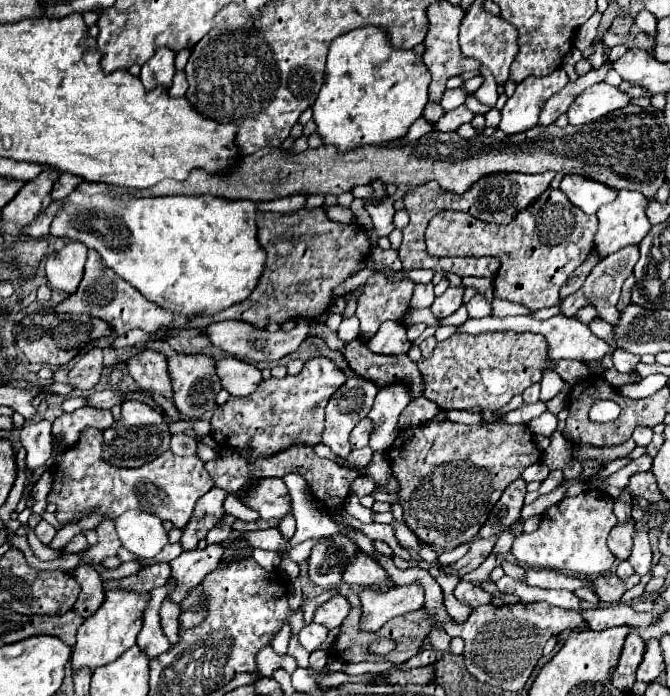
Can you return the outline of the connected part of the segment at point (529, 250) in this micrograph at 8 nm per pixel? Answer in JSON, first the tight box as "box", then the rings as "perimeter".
{"box":[426,188,596,310],"perimeter":[[[548,188],[510,224],[488,224],[468,212],[442,210],[428,224],[426,246],[432,256],[496,256],[500,270],[494,276],[494,296],[538,310],[560,302],[558,290],[594,248],[596,228],[596,216],[578,210],[560,188]]]}

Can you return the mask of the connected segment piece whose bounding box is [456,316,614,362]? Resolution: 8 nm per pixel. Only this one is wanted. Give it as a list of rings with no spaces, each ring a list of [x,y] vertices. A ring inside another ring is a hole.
[[[508,316],[508,318],[468,318],[462,326],[456,328],[456,334],[482,334],[482,332],[496,332],[496,330],[514,330],[514,332],[538,332],[548,342],[548,356],[552,360],[580,360],[580,362],[600,362],[606,356],[614,354],[614,348],[592,334],[592,330],[576,318],[566,316],[552,316],[548,320],[534,320],[530,316]]]

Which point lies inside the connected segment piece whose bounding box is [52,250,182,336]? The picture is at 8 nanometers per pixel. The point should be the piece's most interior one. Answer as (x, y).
(102, 294)

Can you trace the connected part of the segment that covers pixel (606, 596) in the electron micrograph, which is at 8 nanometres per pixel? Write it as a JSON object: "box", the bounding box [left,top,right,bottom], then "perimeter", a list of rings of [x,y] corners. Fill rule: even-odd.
{"box":[592,572,640,602],"perimeter":[[[610,572],[610,574],[602,574],[602,576],[594,578],[592,584],[596,588],[596,596],[602,602],[618,602],[626,590],[640,584],[640,576],[634,574],[634,576],[626,578],[626,580],[620,580],[614,572]]]}

